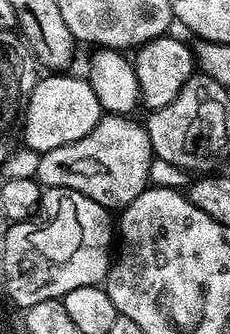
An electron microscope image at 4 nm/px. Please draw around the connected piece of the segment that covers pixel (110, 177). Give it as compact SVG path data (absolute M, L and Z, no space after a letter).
M105 114L83 140L40 155L36 159L37 181L45 188L54 186L83 192L83 196L91 196L91 200L113 212L129 206L150 185L149 169L155 157L144 125L133 120L129 116Z

